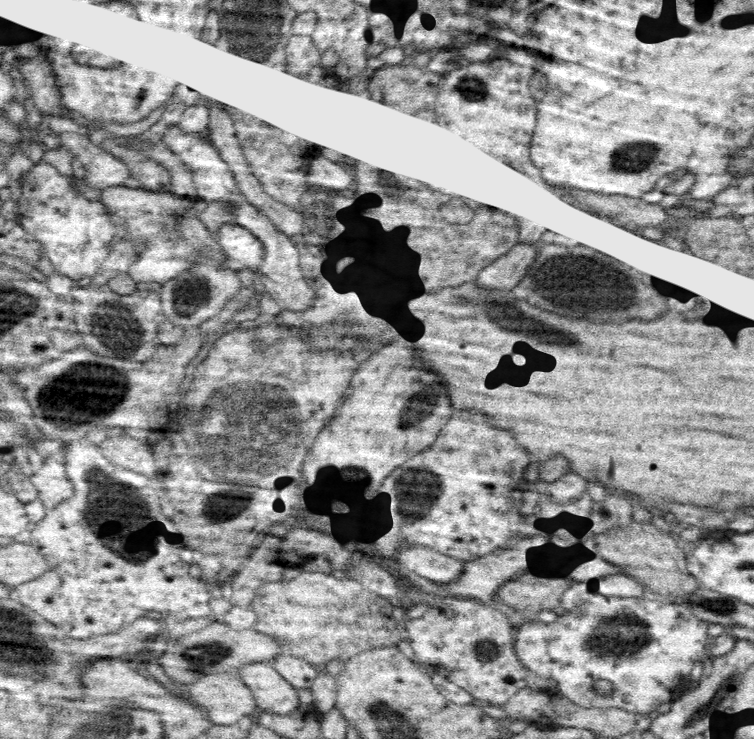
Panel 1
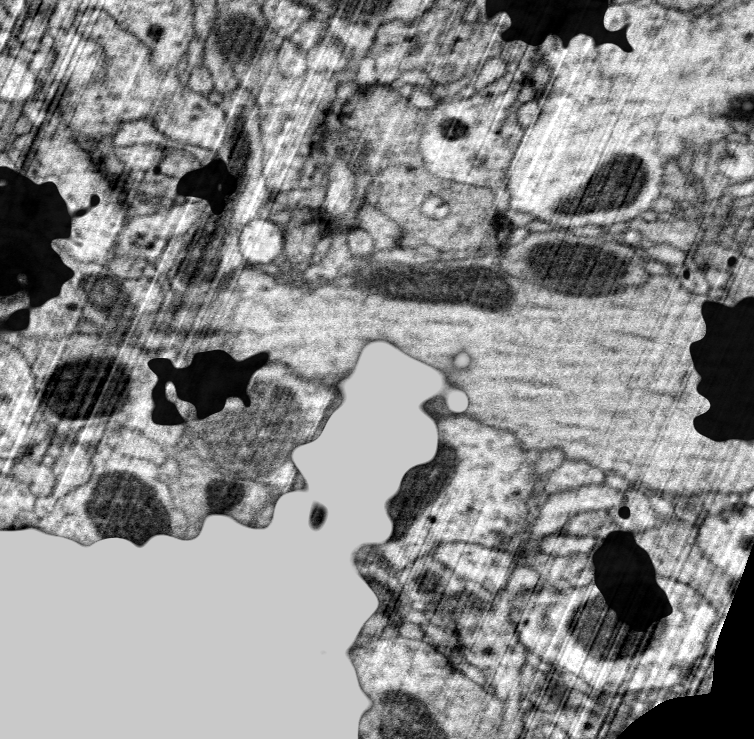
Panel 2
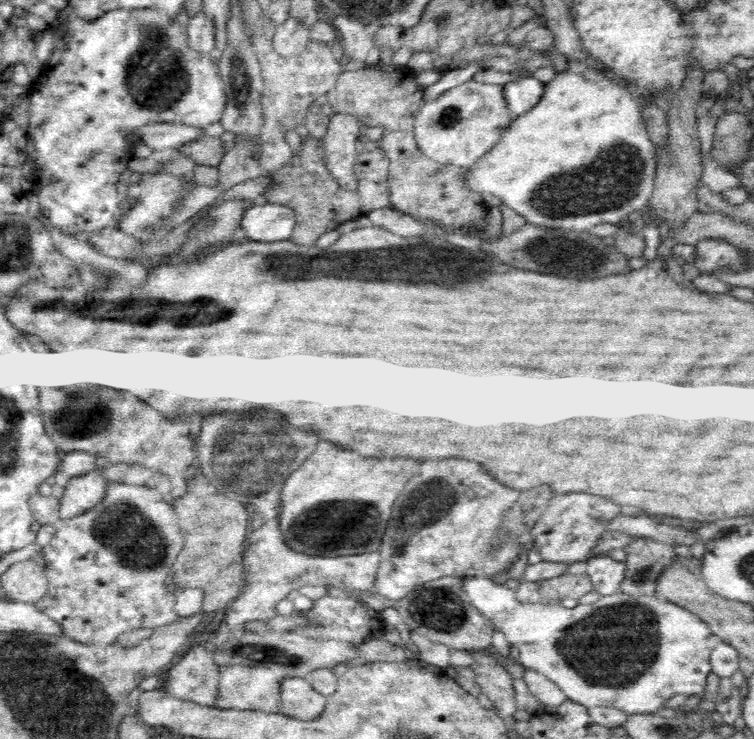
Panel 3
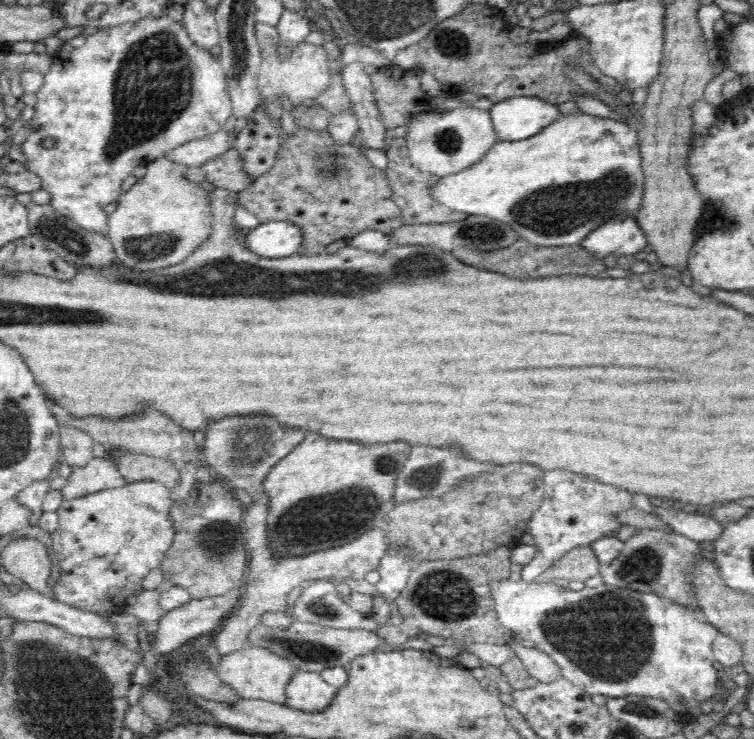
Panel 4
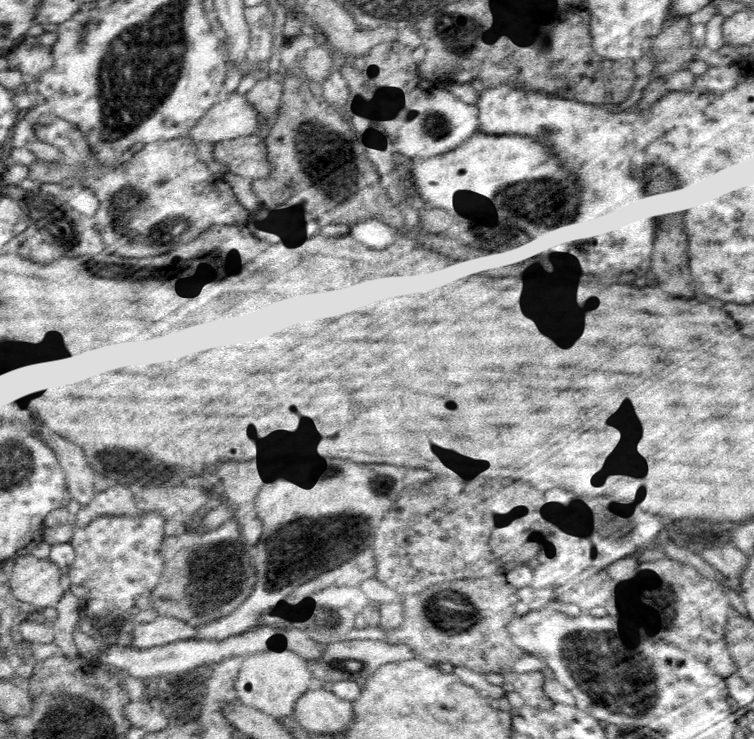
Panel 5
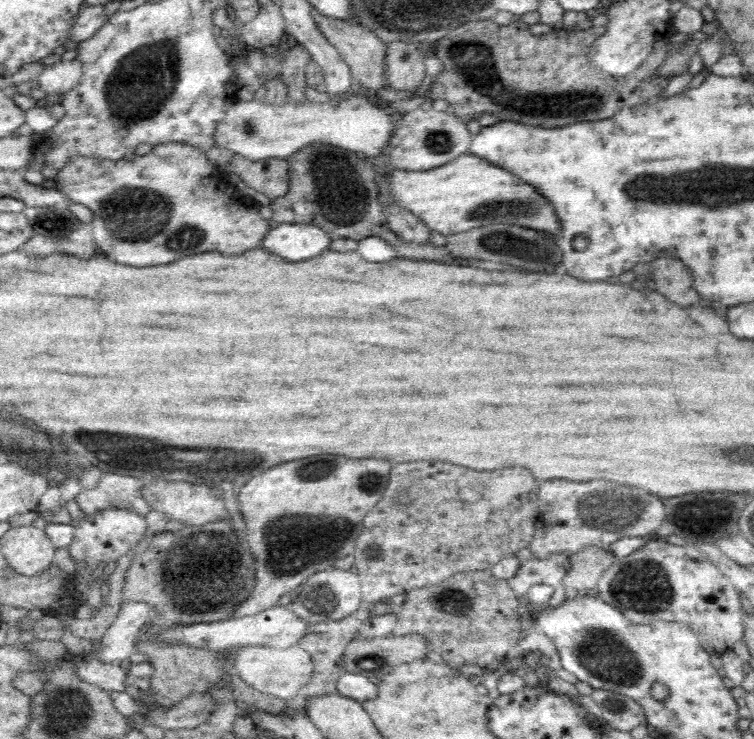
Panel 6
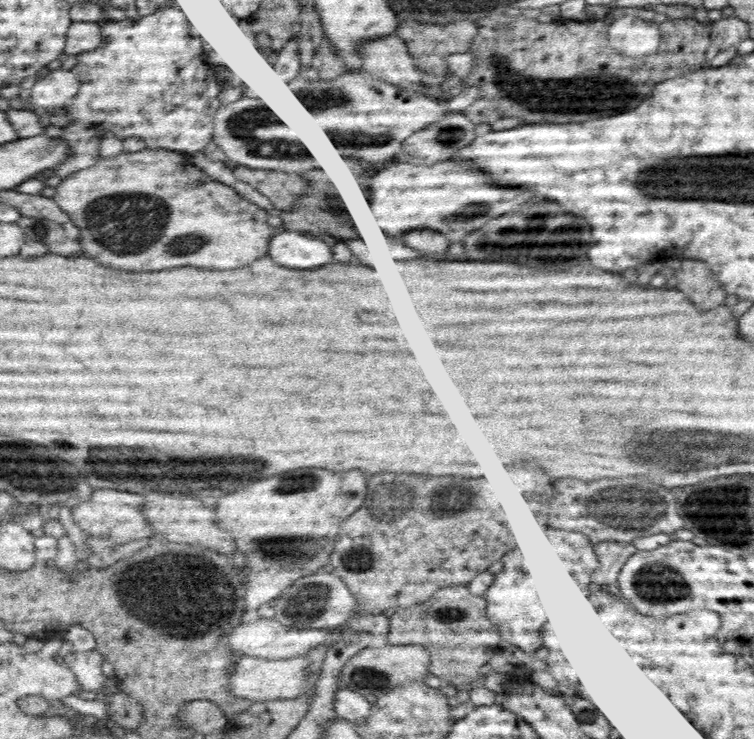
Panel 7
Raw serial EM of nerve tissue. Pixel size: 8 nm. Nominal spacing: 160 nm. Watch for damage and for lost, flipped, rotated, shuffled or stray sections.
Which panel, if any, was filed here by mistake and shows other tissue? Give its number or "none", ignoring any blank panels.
none

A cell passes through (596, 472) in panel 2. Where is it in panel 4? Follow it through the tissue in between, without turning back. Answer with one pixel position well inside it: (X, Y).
(577, 510)

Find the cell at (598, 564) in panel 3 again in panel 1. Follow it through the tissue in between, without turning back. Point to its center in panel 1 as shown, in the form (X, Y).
(618, 586)

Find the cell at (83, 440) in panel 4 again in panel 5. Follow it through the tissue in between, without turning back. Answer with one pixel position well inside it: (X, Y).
(79, 475)

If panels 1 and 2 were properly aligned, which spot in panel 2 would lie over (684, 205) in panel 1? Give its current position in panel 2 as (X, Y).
(680, 215)

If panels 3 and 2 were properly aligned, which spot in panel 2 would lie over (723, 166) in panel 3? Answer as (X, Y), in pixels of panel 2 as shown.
(723, 180)

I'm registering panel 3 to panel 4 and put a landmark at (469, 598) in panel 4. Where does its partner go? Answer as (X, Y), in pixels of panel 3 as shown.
(469, 619)

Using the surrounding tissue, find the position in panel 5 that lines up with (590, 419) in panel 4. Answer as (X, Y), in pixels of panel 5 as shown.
(593, 428)

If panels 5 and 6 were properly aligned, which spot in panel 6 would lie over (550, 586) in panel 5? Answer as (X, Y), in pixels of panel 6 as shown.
(544, 567)

